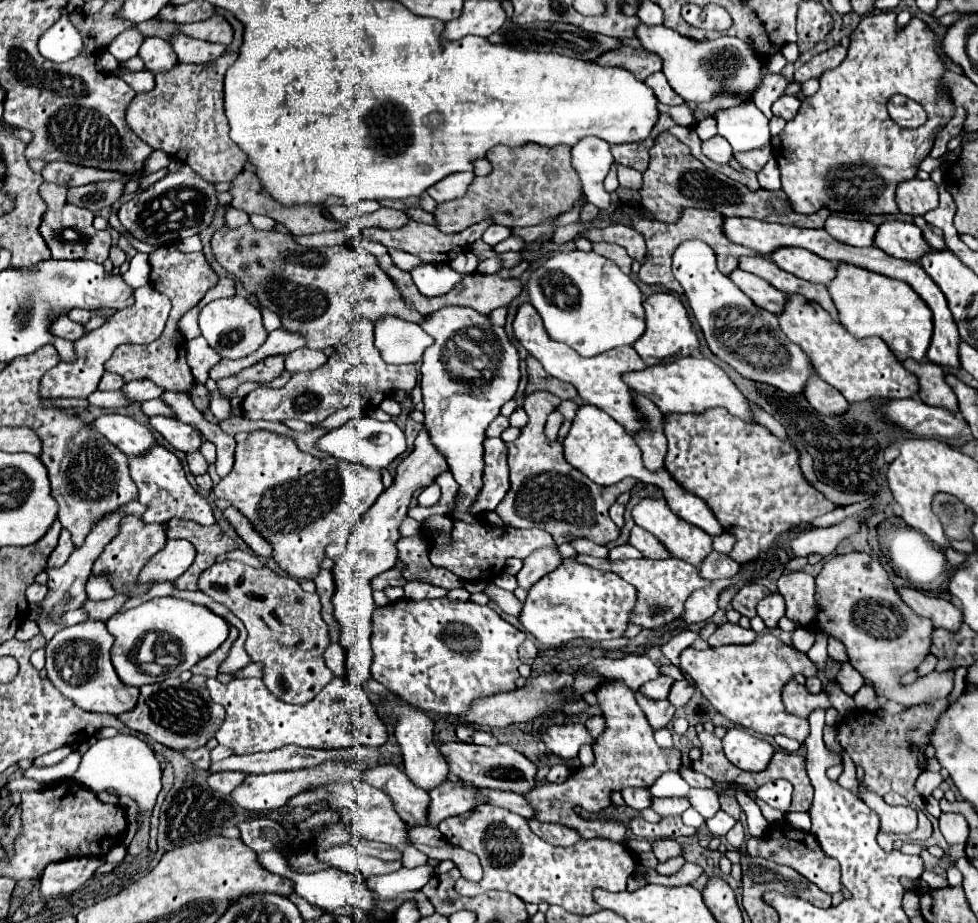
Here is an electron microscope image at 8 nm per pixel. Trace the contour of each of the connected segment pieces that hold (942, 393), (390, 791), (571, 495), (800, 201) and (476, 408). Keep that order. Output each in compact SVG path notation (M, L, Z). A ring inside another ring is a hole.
M906 359L904 367L918 377L920 399L926 405L944 407L950 413L958 413L958 399L956 399L954 391L948 387L948 383L944 381L946 373L944 373L944 369L940 365L934 365L934 363L930 365L928 361Z
M394 765L372 767L364 771L364 781L386 791L386 795L394 799L394 807L406 823L412 827L428 825L430 795L426 795L426 791L418 791L404 771Z
M532 391L526 397L524 409L530 417L522 435L508 443L508 465L510 465L510 491L494 509L504 525L530 529L538 527L548 531L556 545L574 541L578 537L590 539L598 545L606 545L620 537L620 529L614 527L608 517L608 507L624 491L630 491L636 481L624 479L614 487L598 487L586 475L570 467L564 459L564 449L560 441L548 441L544 435L544 425L548 415L562 403L556 395L548 391Z
M888 11L888 13L874 13L874 15L870 15L870 17L862 17L862 21L858 23L856 31L852 31L850 39L852 39L852 43L850 43L850 47L848 47L846 59L844 59L838 67L828 69L828 71L822 73L822 77L820 77L820 89L818 89L812 97L806 97L806 99L802 101L802 107L800 107L798 115L796 115L792 121L788 121L786 127L784 127L782 133L780 133L782 155L776 157L776 161L778 161L780 173L782 173L782 191L786 193L786 199L788 199L788 203L790 203L792 211L796 211L796 213L810 215L810 213L820 211L822 207L826 207L830 213L852 213L852 215L860 215L860 217L866 217L866 215L896 215L896 213L898 213L898 205L896 205L896 187L898 187L898 183L916 177L916 171L918 171L920 161L922 161L924 157L928 157L928 153L932 151L934 135L952 119L952 113L954 113L954 105L950 103L948 95L938 89L938 81L940 81L940 77L946 73L946 67L944 67L942 59L940 59L938 53L936 53L936 43L938 43L938 39L936 39L936 35L934 35L920 19L914 17L914 19L908 23L906 29L898 31L898 29L896 29L896 13L892 13L892 11ZM896 93L900 93L900 95L904 95L904 97L914 99L916 103L920 103L920 105L924 107L924 111L928 113L928 121L926 121L924 125L916 127L916 129L904 129L904 127L896 125L896 123L890 119L888 111L886 111L888 99L890 99L892 95L896 95Z
M444 307L432 315L428 315L422 323L422 329L434 337L434 345L428 347L422 355L422 395L424 395L424 427L430 433L432 443L446 457L450 471L458 483L456 509L452 519L464 523L476 523L478 519L470 513L470 505L478 497L482 489L482 467L484 467L484 431L486 427L500 415L500 409L506 401L510 401L520 383L520 357L518 349L508 339L504 327L496 327L490 323L486 315L480 315L468 307Z

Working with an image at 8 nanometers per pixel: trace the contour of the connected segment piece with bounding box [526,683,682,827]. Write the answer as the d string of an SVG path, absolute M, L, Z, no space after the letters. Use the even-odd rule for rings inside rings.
M604 683L596 691L596 697L606 719L604 733L592 745L596 761L590 767L578 767L564 783L538 783L538 787L534 787L530 795L526 795L528 803L538 809L538 821L562 823L570 827L572 807L578 805L590 813L598 813L612 803L610 797L614 791L622 791L626 787L650 789L662 773L678 771L682 767L680 749L662 749L654 741L654 731L642 709L638 707L634 691L616 683Z

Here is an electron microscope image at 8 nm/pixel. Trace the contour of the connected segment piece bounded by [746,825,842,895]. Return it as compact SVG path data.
M778 825L778 827L772 827L770 833L762 839L756 839L752 837L748 843L746 843L746 849L748 849L748 855L756 855L756 857L764 857L764 859L770 859L778 865L786 865L786 867L792 867L794 871L798 871L800 875L804 875L808 881L816 883L824 893L838 893L842 883L840 883L840 867L836 863L836 859L830 859L830 857L824 857L822 851L818 849L818 843L814 839L814 835L810 833L804 833L804 831L794 831L786 825Z

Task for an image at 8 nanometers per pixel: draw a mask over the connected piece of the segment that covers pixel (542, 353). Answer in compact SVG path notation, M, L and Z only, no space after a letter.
M524 303L514 319L514 335L518 337L518 341L530 351L532 357L536 357L542 367L556 379L572 383L578 391L578 395L590 403L596 405L598 409L606 411L610 417L614 417L628 433L640 433L646 429L646 419L644 415L636 409L634 399L632 399L632 391L630 387L622 381L624 373L630 371L642 371L648 365L640 359L640 355L634 351L634 347L616 347L614 351L606 351L602 355L596 357L582 357L578 355L572 347L568 347L566 343L558 343L554 339L550 339L550 335L544 331L542 319L538 317L536 309L530 303Z

